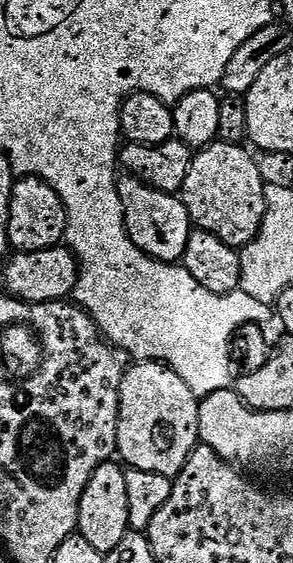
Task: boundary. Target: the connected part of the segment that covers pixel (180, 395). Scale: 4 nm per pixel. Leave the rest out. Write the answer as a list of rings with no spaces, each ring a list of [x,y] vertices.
[[[139,362],[138,364],[126,371],[121,384],[121,404],[119,405],[119,423],[117,424],[117,444],[119,445],[117,454],[120,459],[130,469],[140,470],[141,472],[161,472],[161,476],[174,479],[175,475],[181,472],[181,468],[185,468],[185,464],[189,460],[189,456],[194,452],[196,446],[200,445],[199,441],[199,403],[200,399],[196,398],[193,392],[189,392],[189,384],[185,384],[185,380],[181,380],[181,376],[170,366],[162,362]]]

